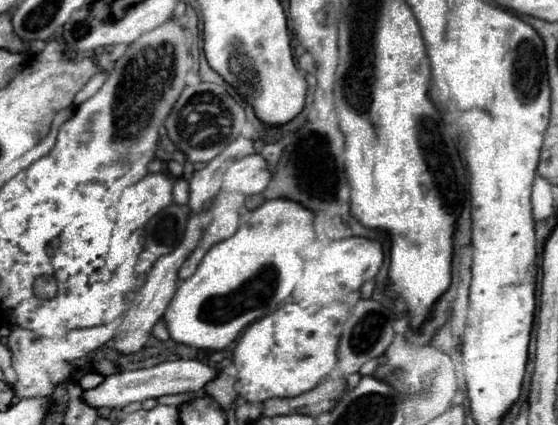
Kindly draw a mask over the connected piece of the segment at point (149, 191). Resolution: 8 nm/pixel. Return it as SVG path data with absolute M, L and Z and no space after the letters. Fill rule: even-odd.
M148 173L138 183L126 187L116 209L120 211L116 229L126 237L132 231L142 229L148 219L172 203L172 187L174 179L170 179L166 173Z

